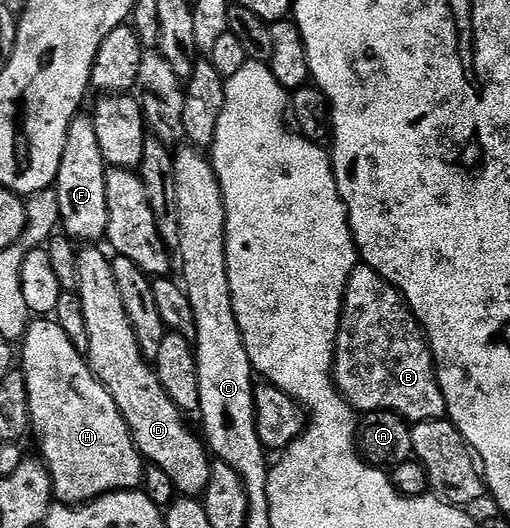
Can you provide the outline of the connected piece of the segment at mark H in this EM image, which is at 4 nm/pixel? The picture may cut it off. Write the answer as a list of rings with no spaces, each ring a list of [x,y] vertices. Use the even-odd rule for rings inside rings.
[[[34,319],[30,323],[24,340],[19,344],[19,368],[27,382],[31,432],[37,435],[40,459],[49,470],[53,495],[60,503],[70,506],[88,504],[108,492],[128,492],[142,487],[147,464],[135,446],[119,406],[115,406],[109,391],[90,370],[86,357],[75,350],[71,338],[63,334],[56,319]]]

